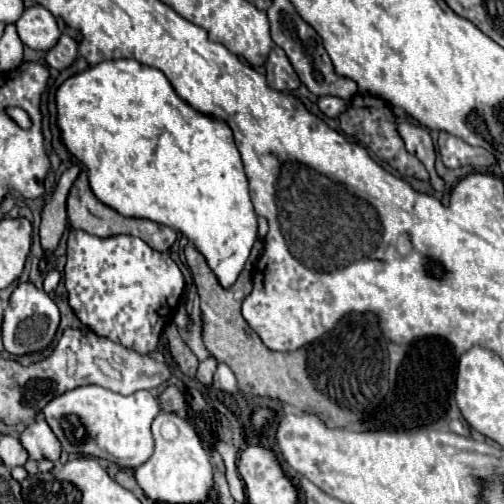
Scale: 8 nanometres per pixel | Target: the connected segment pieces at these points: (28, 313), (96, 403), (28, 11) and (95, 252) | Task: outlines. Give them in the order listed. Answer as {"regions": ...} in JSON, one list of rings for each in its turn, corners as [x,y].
{"regions":[[[[19,282],[5,308],[3,330],[1,330],[5,350],[9,350],[15,356],[43,350],[53,340],[57,326],[59,326],[59,308],[55,306],[55,302],[31,282]]],[[[95,384],[79,386],[77,390],[61,394],[53,398],[43,410],[47,424],[59,438],[65,452],[105,458],[121,468],[137,468],[149,460],[153,454],[151,422],[157,414],[159,404],[149,390],[123,396]]],[[[43,6],[25,8],[23,16],[17,20],[15,26],[23,44],[41,52],[49,52],[61,36],[55,16]]],[[[71,230],[67,238],[65,286],[77,318],[95,334],[121,342],[139,354],[157,350],[165,324],[171,322],[185,280],[167,252],[157,252],[141,238],[117,234],[99,238],[83,230]]]]}

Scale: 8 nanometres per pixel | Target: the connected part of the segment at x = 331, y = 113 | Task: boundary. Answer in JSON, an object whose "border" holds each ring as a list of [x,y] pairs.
{"border":[[[321,96],[319,100],[317,100],[317,106],[319,106],[319,110],[325,114],[325,116],[329,116],[329,118],[337,118],[345,108],[347,108],[347,100],[341,100],[341,98],[337,98],[337,96]]]}

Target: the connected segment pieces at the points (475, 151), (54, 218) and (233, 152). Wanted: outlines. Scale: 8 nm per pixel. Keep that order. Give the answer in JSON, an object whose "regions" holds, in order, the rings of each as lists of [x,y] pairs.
{"regions":[[[[439,132],[439,152],[441,152],[441,160],[447,168],[497,164],[497,158],[493,154],[489,154],[485,148],[469,146],[465,140],[461,140],[449,132]]],[[[73,164],[71,168],[67,168],[61,174],[61,178],[57,182],[57,188],[51,194],[51,200],[43,206],[39,234],[41,234],[41,246],[43,246],[43,250],[47,250],[47,254],[51,254],[57,248],[59,238],[61,238],[65,226],[67,226],[65,202],[67,202],[67,194],[69,194],[71,184],[79,176],[79,170],[81,170],[79,164]]],[[[131,58],[105,60],[69,78],[57,90],[57,110],[63,142],[87,166],[93,194],[119,214],[149,218],[187,236],[203,254],[219,284],[231,288],[257,240],[257,216],[249,198],[241,156],[227,122],[197,112],[177,96],[161,70]]]]}

